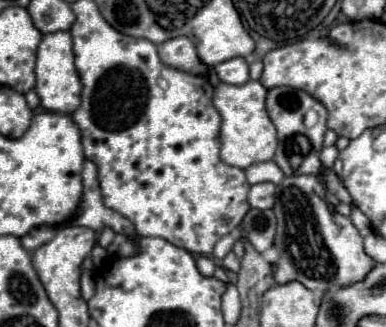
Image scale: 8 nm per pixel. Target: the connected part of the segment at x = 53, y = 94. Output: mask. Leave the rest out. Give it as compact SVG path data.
M53 32L45 34L39 50L37 50L37 94L41 98L41 106L51 112L63 112L63 114L73 114L79 104L81 104L81 78L75 68L75 54L73 54L73 38L69 32Z

